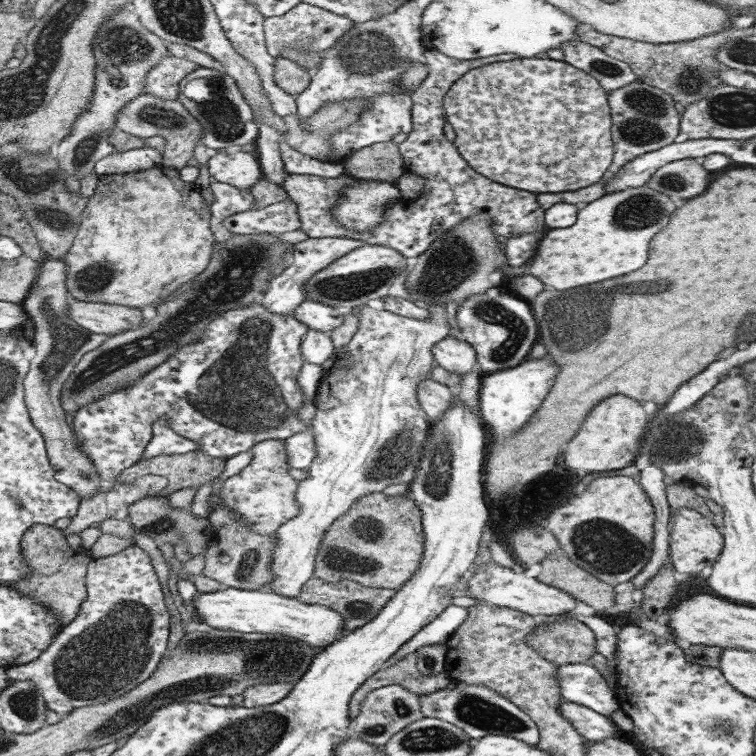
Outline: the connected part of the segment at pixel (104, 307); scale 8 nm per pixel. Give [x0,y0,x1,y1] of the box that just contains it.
[67,298,144,335]

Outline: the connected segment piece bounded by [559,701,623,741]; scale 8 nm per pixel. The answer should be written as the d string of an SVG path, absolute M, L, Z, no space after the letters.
M564 701L559 704L562 717L588 741L599 741L607 738L622 738L623 732L612 722L610 717L599 714L587 706Z

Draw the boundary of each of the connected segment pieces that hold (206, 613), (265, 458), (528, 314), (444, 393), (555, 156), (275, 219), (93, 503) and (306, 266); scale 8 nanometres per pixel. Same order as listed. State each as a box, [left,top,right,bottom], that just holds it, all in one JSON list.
[[194,588,344,649],[209,440,299,534],[456,288,538,374],[417,379,456,420],[444,58,614,194],[222,197,301,235],[62,475,167,534],[258,237,366,316]]

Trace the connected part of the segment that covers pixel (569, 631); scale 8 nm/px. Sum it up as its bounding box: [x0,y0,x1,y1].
[526,612,598,665]

